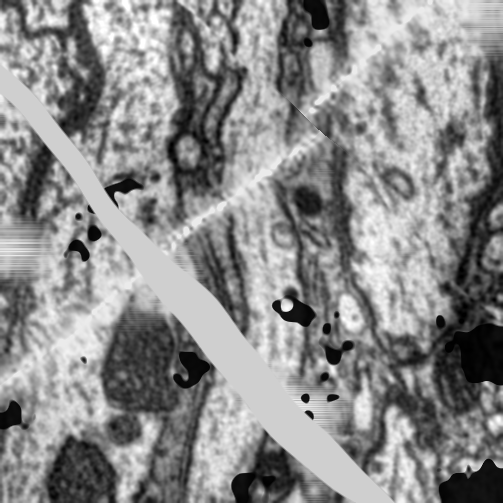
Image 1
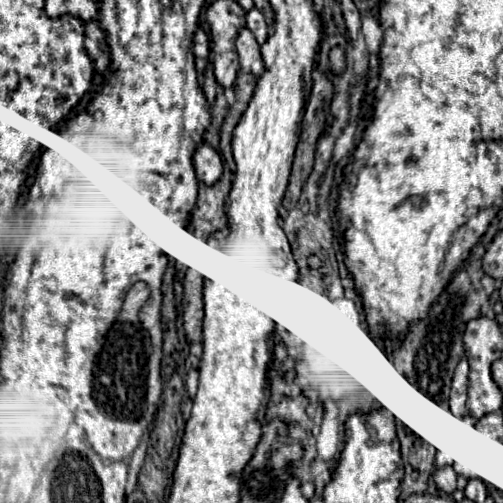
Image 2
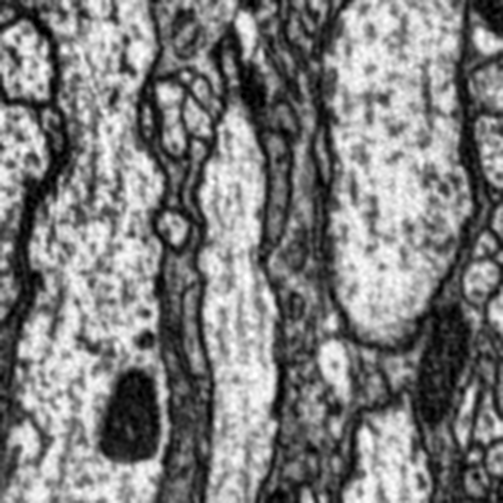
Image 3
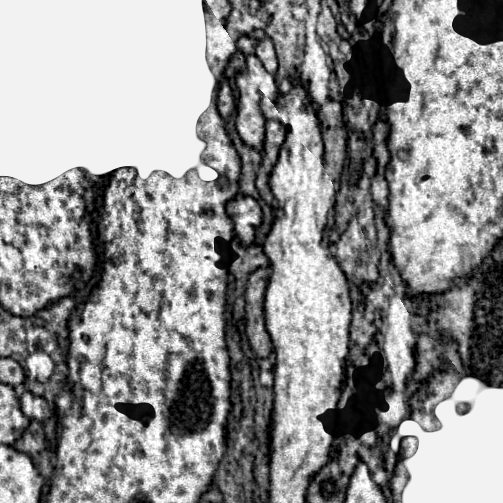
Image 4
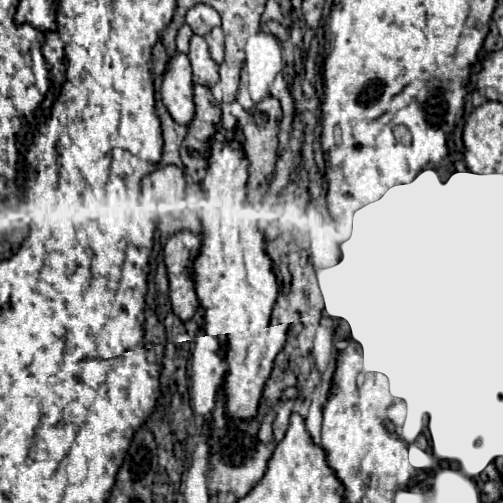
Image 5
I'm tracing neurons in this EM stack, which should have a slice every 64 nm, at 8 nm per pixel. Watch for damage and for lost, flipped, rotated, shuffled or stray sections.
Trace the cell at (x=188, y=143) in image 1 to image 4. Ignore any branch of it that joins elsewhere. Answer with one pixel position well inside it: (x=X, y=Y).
(x=246, y=212)

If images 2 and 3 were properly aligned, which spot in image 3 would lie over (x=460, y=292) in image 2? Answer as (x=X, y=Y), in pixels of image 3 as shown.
(x=452, y=325)

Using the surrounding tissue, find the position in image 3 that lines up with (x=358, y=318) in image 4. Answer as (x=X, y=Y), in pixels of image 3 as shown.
(x=292, y=332)

